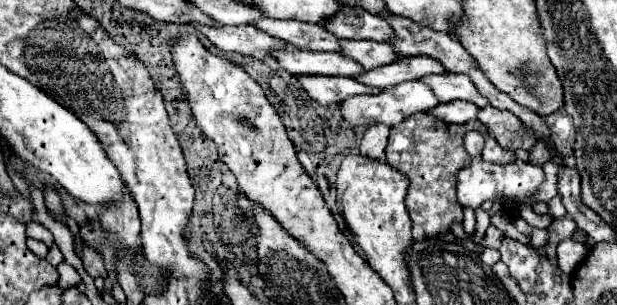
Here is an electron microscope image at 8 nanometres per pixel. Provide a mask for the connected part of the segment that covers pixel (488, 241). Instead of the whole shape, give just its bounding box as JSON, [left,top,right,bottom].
[480,225,505,249]

